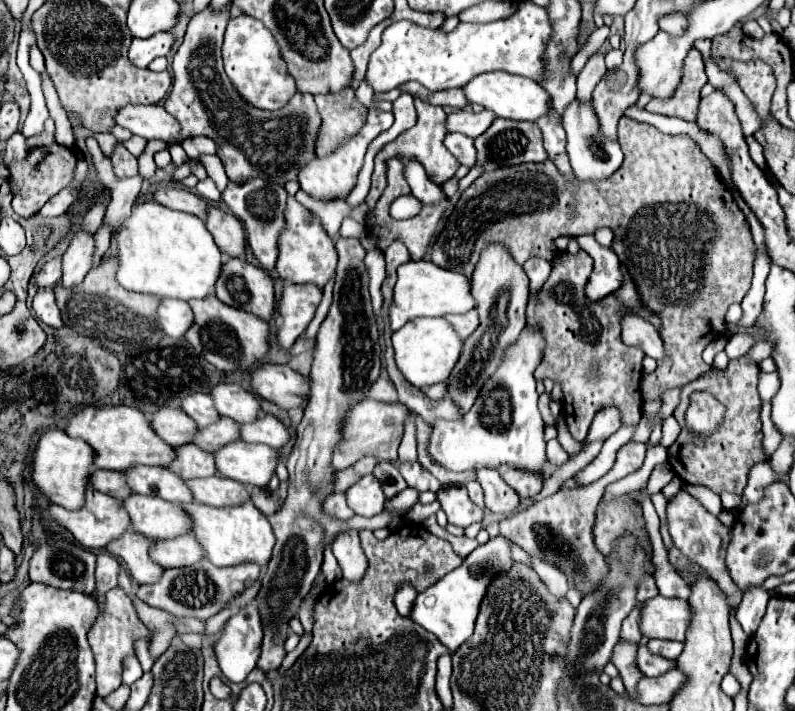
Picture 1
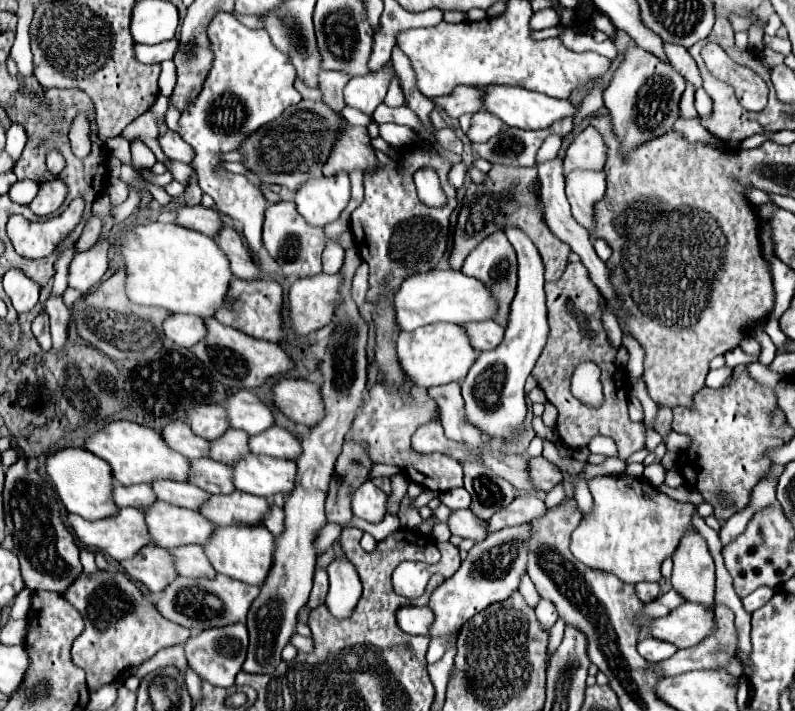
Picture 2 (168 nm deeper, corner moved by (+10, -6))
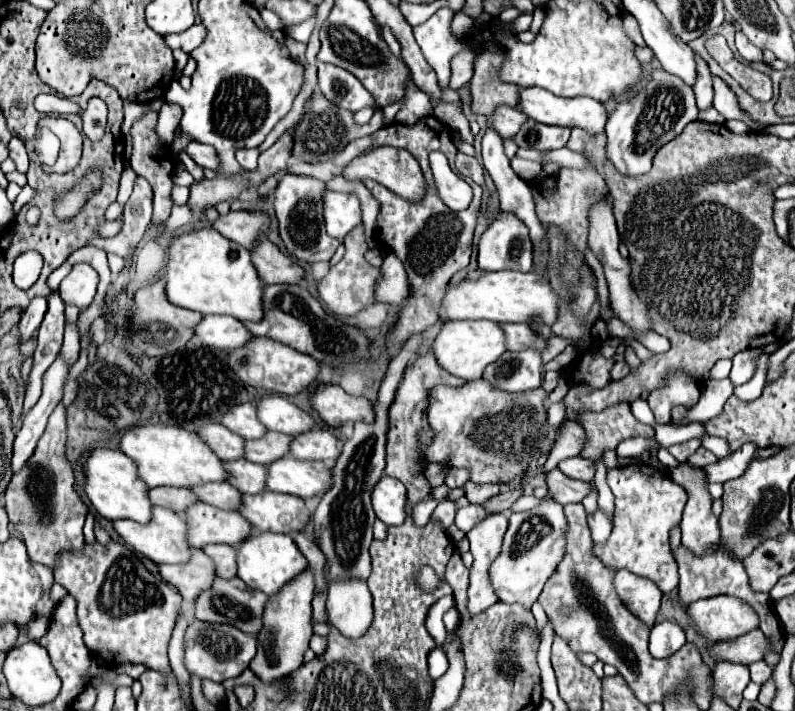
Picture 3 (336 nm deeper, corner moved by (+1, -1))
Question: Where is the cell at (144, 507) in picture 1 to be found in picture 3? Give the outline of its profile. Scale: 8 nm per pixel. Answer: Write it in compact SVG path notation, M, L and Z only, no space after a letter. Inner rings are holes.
M207 503L193 505L183 517L189 523L187 539L191 547L203 547L209 543L227 543L237 547L253 533L253 527L239 511L225 511Z

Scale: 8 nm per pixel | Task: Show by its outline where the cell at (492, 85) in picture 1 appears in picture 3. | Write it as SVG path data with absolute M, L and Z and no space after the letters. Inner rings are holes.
M529 87L521 89L521 109L535 121L545 123L545 125L559 125L559 127L581 127L589 131L591 135L599 135L605 131L605 123L609 113L605 111L603 103L591 99L591 97L557 97L551 91L545 91L541 87Z

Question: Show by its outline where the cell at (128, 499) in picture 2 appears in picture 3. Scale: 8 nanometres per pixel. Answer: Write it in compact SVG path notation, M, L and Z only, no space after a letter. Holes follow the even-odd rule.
M153 487L149 491L149 497L151 497L153 505L171 509L175 513L183 513L193 503L199 501L195 497L195 493L191 493L191 489L175 489L175 487Z

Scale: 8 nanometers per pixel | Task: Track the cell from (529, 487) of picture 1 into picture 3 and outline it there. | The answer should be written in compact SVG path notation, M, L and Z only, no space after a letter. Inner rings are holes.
M571 457L559 463L559 469L573 479L581 479L581 481L593 481L595 477L595 461L591 459L583 459L583 457Z

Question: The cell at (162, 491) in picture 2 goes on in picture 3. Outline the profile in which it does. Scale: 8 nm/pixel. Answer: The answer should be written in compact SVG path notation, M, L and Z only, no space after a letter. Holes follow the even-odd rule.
M207 483L207 485L195 487L193 491L203 503L209 503L219 509L237 511L239 505L243 503L243 493L229 483Z

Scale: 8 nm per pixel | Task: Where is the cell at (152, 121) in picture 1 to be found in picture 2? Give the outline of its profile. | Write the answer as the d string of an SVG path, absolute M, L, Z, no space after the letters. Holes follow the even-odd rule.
M168 130L166 134L158 136L158 142L160 142L162 152L164 152L168 158L172 158L172 160L180 160L180 162L186 162L186 164L192 162L192 158L194 158L194 150L180 138L178 132Z

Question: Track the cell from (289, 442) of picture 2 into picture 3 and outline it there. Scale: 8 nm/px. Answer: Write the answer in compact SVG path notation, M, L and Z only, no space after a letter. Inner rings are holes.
M313 429L293 439L291 455L303 461L337 461L341 453L341 447L337 445L339 439L333 433L325 429Z

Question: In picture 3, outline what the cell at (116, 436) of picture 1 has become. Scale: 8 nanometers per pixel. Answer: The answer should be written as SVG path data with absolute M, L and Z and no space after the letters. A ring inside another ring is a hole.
M139 425L123 433L121 451L127 453L139 467L139 477L151 487L171 485L191 489L211 481L227 481L223 461L201 441L197 433L169 425Z

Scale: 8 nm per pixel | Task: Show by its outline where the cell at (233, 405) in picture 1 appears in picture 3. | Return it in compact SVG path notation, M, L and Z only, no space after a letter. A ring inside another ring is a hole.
M265 395L257 403L257 417L269 431L279 431L291 437L307 433L315 427L315 421L309 413L301 411L281 395Z

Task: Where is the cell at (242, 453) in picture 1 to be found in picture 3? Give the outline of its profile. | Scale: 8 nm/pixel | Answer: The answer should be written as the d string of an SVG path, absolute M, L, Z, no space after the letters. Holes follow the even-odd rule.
M291 455L269 465L267 489L297 497L317 497L331 489L331 463L299 461Z

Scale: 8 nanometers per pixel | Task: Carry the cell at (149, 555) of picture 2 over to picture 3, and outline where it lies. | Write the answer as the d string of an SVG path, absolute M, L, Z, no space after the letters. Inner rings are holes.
M193 549L193 559L189 563L159 565L159 573L191 603L199 597L199 593L211 589L211 581L217 577L215 563L201 549Z

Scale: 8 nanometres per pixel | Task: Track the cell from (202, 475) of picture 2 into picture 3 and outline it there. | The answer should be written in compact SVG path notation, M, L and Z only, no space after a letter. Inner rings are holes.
M239 459L239 461L227 461L225 469L229 473L229 483L243 493L255 495L255 493L263 493L267 489L265 487L267 465Z

